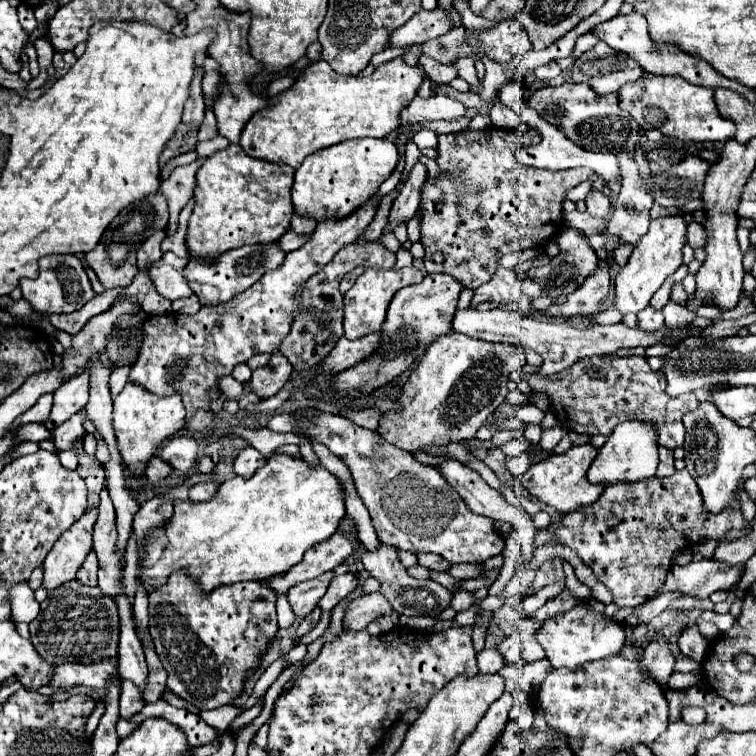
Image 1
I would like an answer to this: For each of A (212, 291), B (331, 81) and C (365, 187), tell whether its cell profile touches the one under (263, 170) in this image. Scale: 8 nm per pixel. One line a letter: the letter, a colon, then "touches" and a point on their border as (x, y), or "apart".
A: touches (232, 249)
B: touches (264, 159)
C: touches (290, 192)

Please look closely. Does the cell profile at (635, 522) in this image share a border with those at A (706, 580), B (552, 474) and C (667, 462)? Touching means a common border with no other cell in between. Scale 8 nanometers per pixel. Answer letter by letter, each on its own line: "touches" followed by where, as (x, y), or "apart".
A: touches (664, 579)
B: touches (585, 504)
C: touches (665, 476)

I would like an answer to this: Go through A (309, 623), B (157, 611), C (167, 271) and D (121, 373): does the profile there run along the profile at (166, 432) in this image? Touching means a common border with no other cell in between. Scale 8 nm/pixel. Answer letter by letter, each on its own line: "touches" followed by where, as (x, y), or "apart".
A: apart
B: apart
C: apart
D: touches (120, 391)

